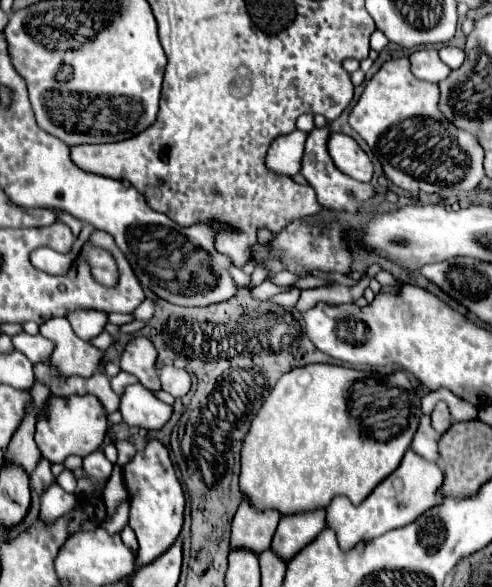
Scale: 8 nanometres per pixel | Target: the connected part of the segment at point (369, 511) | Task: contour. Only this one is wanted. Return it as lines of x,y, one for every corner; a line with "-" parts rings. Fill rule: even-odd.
409,448
399,468
387,476
387,480
383,480
359,506
353,506
347,496
335,496
335,500
331,500
327,506
327,526
335,528
339,546
349,550
359,542
367,542
389,530
407,526
415,522
417,516
421,516
425,510
435,508
435,504
439,504
443,480
445,472
437,462
429,462

